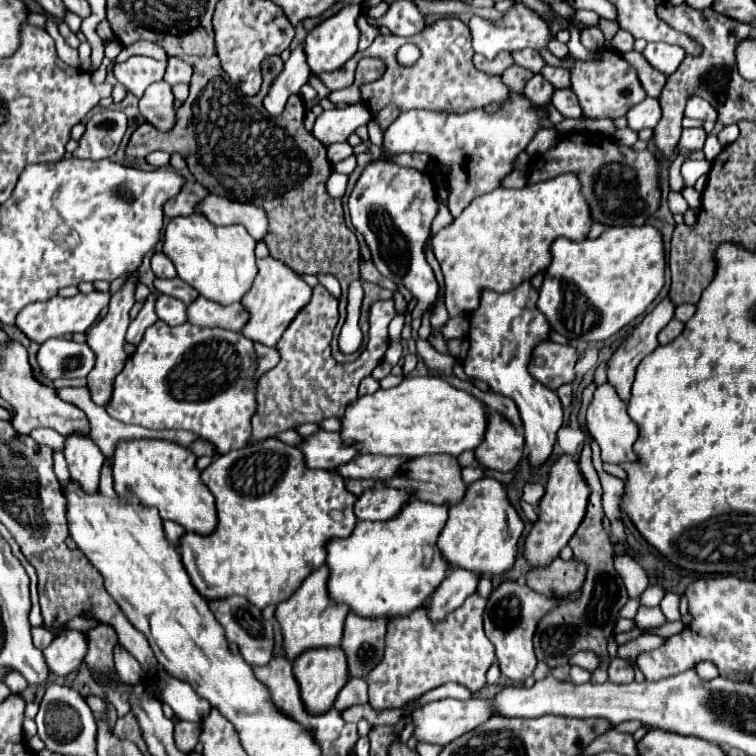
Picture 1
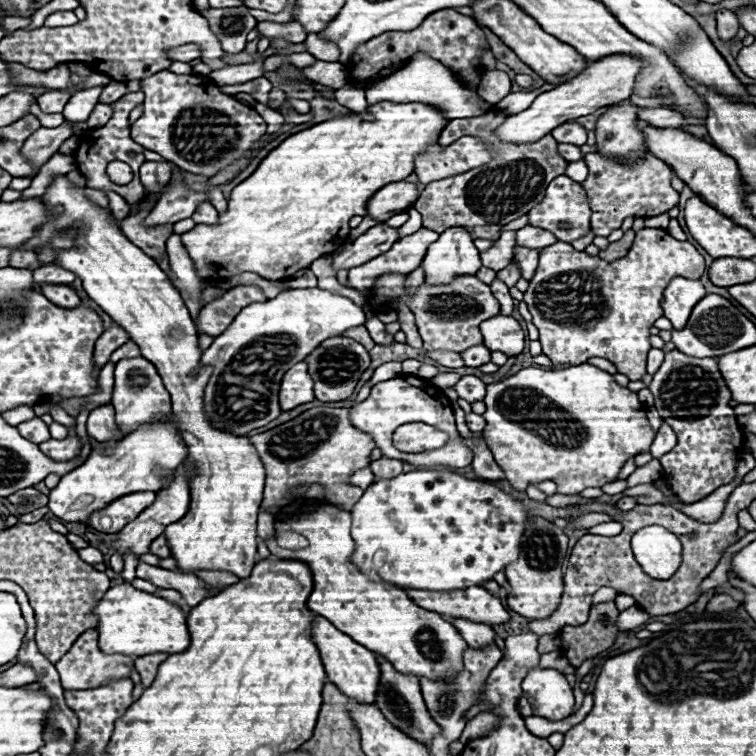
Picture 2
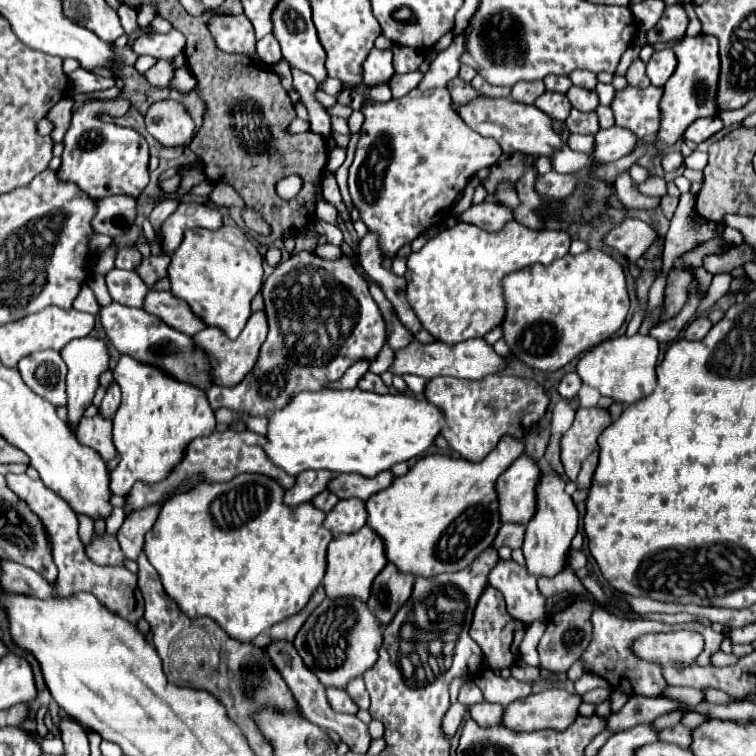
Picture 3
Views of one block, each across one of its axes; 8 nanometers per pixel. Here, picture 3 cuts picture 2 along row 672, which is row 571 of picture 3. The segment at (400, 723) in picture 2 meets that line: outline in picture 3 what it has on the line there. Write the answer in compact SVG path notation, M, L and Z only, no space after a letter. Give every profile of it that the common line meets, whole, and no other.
M392 562L374 578L368 608L384 628L390 624L400 606L410 598L414 586L414 574L402 574Z

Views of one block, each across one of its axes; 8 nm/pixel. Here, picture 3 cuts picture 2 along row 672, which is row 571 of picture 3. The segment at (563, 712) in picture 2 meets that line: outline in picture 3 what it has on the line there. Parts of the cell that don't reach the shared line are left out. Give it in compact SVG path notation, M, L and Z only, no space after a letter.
M554 472L542 476L538 484L538 508L536 508L534 518L526 524L526 538L522 546L526 568L536 578L540 576L552 578L564 570L566 560L568 560L570 542L578 532L578 510L564 488L566 484Z

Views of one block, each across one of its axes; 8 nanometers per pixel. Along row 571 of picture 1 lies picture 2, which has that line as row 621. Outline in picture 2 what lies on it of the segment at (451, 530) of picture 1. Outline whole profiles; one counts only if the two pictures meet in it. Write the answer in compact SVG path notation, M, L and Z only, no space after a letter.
M480 586L454 592L426 592L410 590L408 596L422 608L438 612L446 618L466 618L470 622L498 626L510 620L502 602Z

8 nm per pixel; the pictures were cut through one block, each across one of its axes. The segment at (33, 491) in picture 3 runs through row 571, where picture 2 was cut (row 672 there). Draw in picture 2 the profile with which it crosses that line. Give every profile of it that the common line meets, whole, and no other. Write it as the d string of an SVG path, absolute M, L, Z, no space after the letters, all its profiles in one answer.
M86 630L74 646L68 650L68 654L62 656L62 660L56 664L56 670L62 680L64 690L72 688L86 688L86 686L100 686L116 678L126 678L130 676L130 668L134 666L134 658L126 658L122 654L102 654L98 648L98 632L96 630Z

